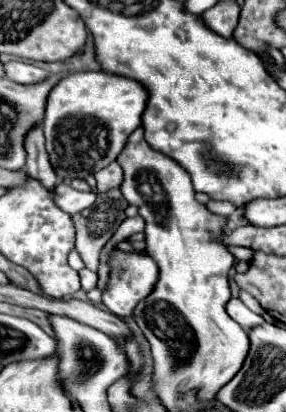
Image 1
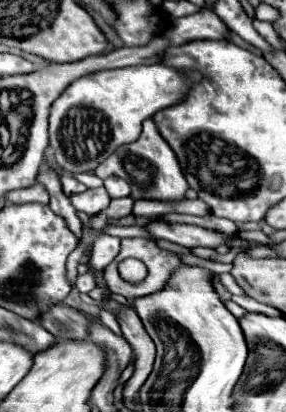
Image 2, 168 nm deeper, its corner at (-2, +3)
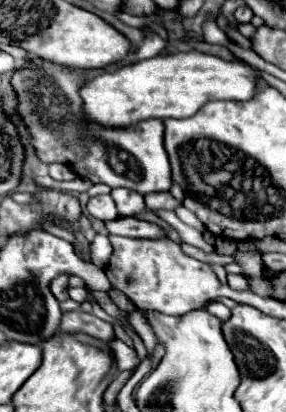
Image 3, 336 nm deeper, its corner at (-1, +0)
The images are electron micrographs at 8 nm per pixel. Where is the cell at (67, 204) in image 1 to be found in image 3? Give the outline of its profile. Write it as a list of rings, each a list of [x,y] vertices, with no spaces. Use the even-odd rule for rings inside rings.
[[[104,194],[104,196],[92,196],[86,204],[86,210],[90,216],[102,220],[102,222],[108,222],[108,220],[114,220],[118,218],[118,210],[116,210],[116,204],[112,202],[112,196],[110,194]]]

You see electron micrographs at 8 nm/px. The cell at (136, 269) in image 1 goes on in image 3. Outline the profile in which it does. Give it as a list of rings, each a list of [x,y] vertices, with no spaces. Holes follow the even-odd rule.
[[[114,338],[110,342],[110,348],[114,352],[114,360],[116,360],[116,364],[118,364],[120,370],[132,370],[138,364],[136,352],[130,346],[126,346],[120,338]]]

